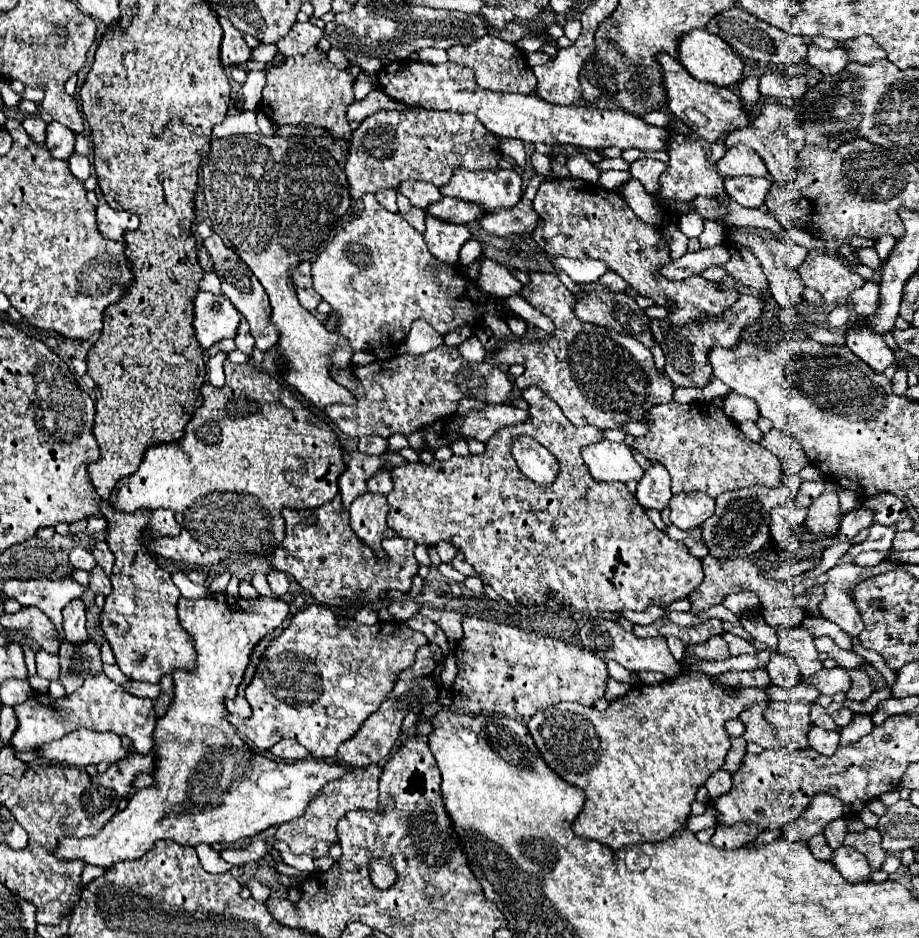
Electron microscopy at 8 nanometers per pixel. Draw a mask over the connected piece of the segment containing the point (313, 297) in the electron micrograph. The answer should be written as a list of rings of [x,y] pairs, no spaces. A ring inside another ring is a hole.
[[[298,288],[298,290],[296,290],[296,294],[298,294],[300,304],[302,304],[304,308],[308,308],[310,312],[314,312],[314,310],[316,310],[316,306],[322,302],[322,296],[320,296],[314,288],[308,288],[308,290]]]

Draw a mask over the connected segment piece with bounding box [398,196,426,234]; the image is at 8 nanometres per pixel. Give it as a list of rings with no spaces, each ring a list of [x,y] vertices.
[[[398,196],[398,214],[412,226],[416,228],[420,234],[424,232],[424,218],[426,218],[426,212],[424,210],[418,210],[416,206],[408,204],[408,200],[404,196]]]

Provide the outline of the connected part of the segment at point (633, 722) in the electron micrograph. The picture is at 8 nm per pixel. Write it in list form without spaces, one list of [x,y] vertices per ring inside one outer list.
[[[690,672],[690,674],[680,674],[680,676],[672,678],[672,680],[666,680],[664,684],[656,684],[656,686],[638,684],[626,696],[610,702],[610,706],[604,712],[596,710],[594,706],[588,708],[588,706],[574,704],[574,702],[560,702],[556,706],[548,706],[548,708],[536,712],[536,716],[530,718],[528,730],[530,730],[530,734],[534,738],[536,748],[540,750],[542,758],[546,760],[548,768],[552,768],[556,774],[560,774],[560,778],[564,778],[564,782],[580,788],[586,794],[584,810],[572,822],[574,834],[578,834],[582,838],[588,838],[588,840],[596,840],[596,842],[600,842],[600,844],[604,844],[608,848],[620,850],[620,848],[624,848],[628,844],[664,840],[664,838],[668,838],[670,834],[674,834],[678,828],[682,828],[686,824],[686,820],[690,816],[690,802],[696,796],[698,786],[702,786],[726,762],[726,754],[728,754],[728,748],[730,748],[730,738],[728,738],[726,728],[724,728],[724,722],[728,718],[738,718],[738,714],[746,706],[750,706],[754,702],[764,702],[764,700],[768,700],[768,696],[764,694],[764,688],[742,688],[742,686],[740,688],[722,688],[718,682],[714,682],[712,676],[706,676],[706,674],[700,674],[700,672]]]

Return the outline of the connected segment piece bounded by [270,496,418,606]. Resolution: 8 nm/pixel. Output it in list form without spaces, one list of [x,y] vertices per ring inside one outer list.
[[[340,496],[312,510],[284,510],[282,516],[286,520],[286,538],[270,556],[270,564],[276,570],[294,576],[318,602],[328,606],[348,606],[356,602],[358,592],[364,592],[364,602],[376,602],[380,590],[410,590],[412,576],[418,570],[414,558],[416,542],[400,536],[384,540],[388,562],[376,560],[372,550],[366,544],[360,544],[350,528],[348,512],[340,506]]]

